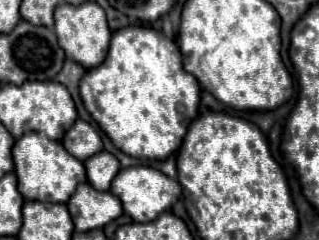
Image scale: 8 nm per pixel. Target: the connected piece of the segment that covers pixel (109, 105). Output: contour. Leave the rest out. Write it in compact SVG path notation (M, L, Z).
M125 27L115 31L107 59L99 67L89 69L81 79L81 99L113 145L131 157L155 161L167 159L181 147L187 127L197 117L199 95L199 81L191 73L183 71L181 51L175 41L151 27Z

